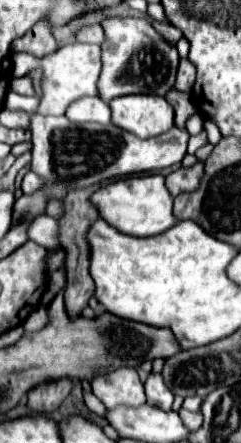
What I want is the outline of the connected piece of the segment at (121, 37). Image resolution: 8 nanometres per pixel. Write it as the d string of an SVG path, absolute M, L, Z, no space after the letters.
M109 18L103 22L105 42L101 46L103 70L99 76L99 96L103 102L111 102L117 96L127 94L157 94L165 96L175 86L175 74L179 66L177 48L167 44L145 18Z

